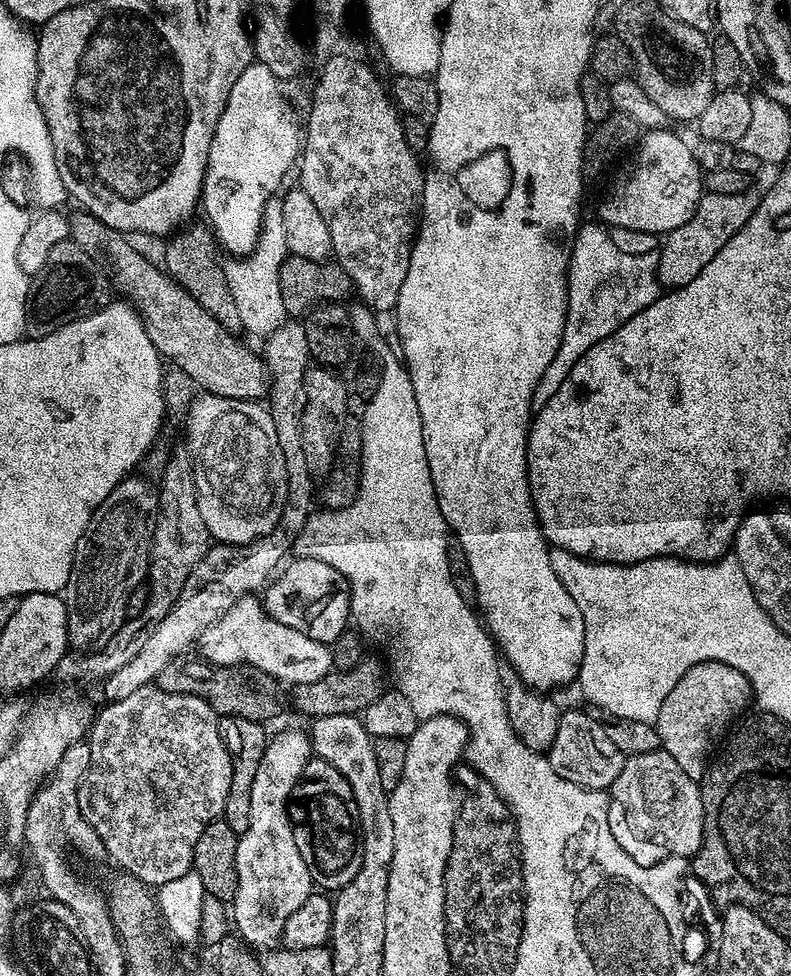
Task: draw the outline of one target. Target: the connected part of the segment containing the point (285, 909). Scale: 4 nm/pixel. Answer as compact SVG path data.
M307 731L280 732L269 739L262 762L258 766L258 774L254 774L254 786L250 790L250 826L238 836L238 890L230 905L231 923L239 939L252 950L275 949L284 939L286 918L290 918L290 914L294 914L294 910L298 910L298 906L302 906L302 902L306 902L306 898L314 892L312 875L310 870L306 870L306 862L302 862L302 854L298 854L293 822L288 816L288 802L292 799L294 786L300 781L302 770L313 756L312 738Z

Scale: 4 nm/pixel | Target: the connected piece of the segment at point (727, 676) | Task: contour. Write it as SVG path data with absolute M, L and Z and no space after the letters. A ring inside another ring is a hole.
M726 662L690 666L690 670L678 678L674 690L666 694L662 710L658 710L655 726L662 751L670 754L691 780L703 781L704 771L707 773L710 768L708 747L712 739L731 722L732 716L738 715L740 709L751 705L753 700L752 687L742 670L734 670L734 666Z

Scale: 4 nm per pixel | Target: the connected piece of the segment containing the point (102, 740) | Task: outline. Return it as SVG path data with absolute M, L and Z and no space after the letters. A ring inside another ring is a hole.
M155 683L142 686L134 690L127 698L105 703L105 708L95 713L92 727L88 729L86 743L90 750L90 766L78 786L78 810L82 810L82 818L98 834L102 842L107 859L112 859L119 871L129 872L134 878L149 886L159 886L171 882L174 878L192 871L194 862L194 846L198 842L202 830L210 826L210 822L221 819L226 806L226 794L230 794L230 778L232 777L232 763L230 754L224 745L220 733L220 717L210 707L206 700L190 694L170 694L166 690L156 687Z

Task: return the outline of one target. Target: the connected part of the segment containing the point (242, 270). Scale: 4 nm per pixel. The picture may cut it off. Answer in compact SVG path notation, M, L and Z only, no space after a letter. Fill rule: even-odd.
M279 195L269 198L264 207L262 222L260 223L260 237L255 248L243 258L233 259L232 265L227 265L226 273L230 293L234 296L235 305L238 306L238 315L241 319L240 327L244 332L248 331L252 336L267 338L274 329L285 323L286 313L282 306L282 286L280 285L280 267L284 265L284 259L289 256L286 246L286 229L282 223L282 199Z

